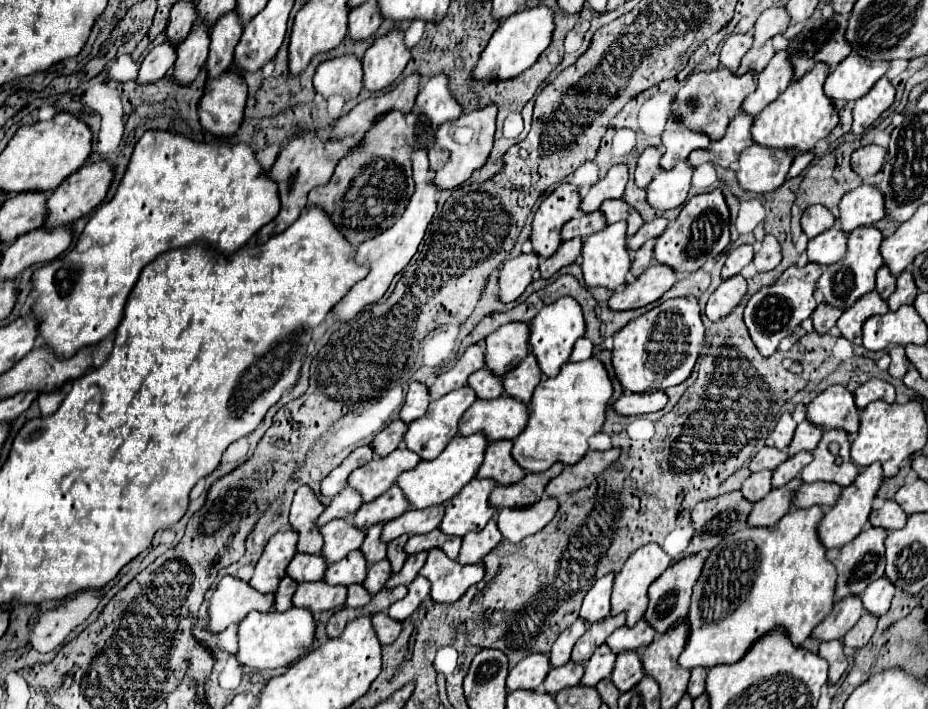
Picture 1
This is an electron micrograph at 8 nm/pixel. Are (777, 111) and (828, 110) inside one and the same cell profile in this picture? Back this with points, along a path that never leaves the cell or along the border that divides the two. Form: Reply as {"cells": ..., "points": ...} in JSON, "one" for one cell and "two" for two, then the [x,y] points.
{"cells":"one","points":[[802,108]]}

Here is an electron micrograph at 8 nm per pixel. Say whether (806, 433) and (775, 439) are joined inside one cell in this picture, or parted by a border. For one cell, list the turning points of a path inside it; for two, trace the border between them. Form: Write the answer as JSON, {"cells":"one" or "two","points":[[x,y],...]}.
{"cells":"two","points":[[786,452],[787,447],[789,447],[789,443],[791,443],[791,441],[793,440],[793,435],[795,434],[798,422]]}

